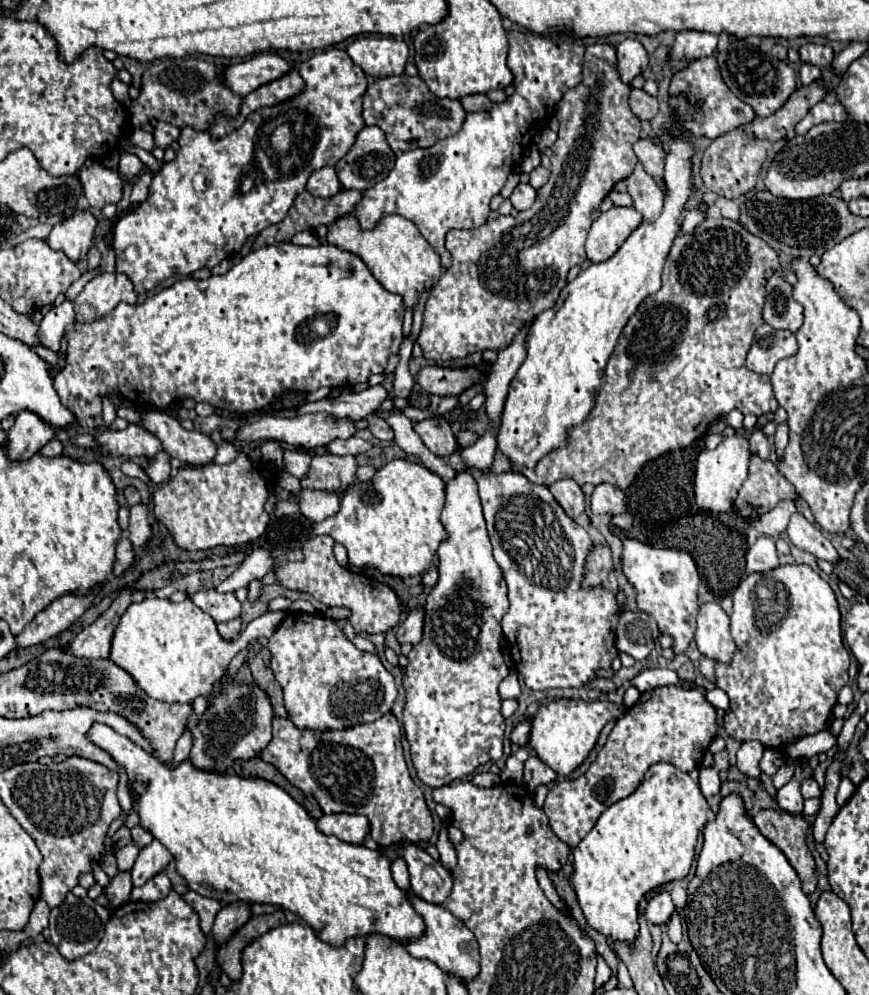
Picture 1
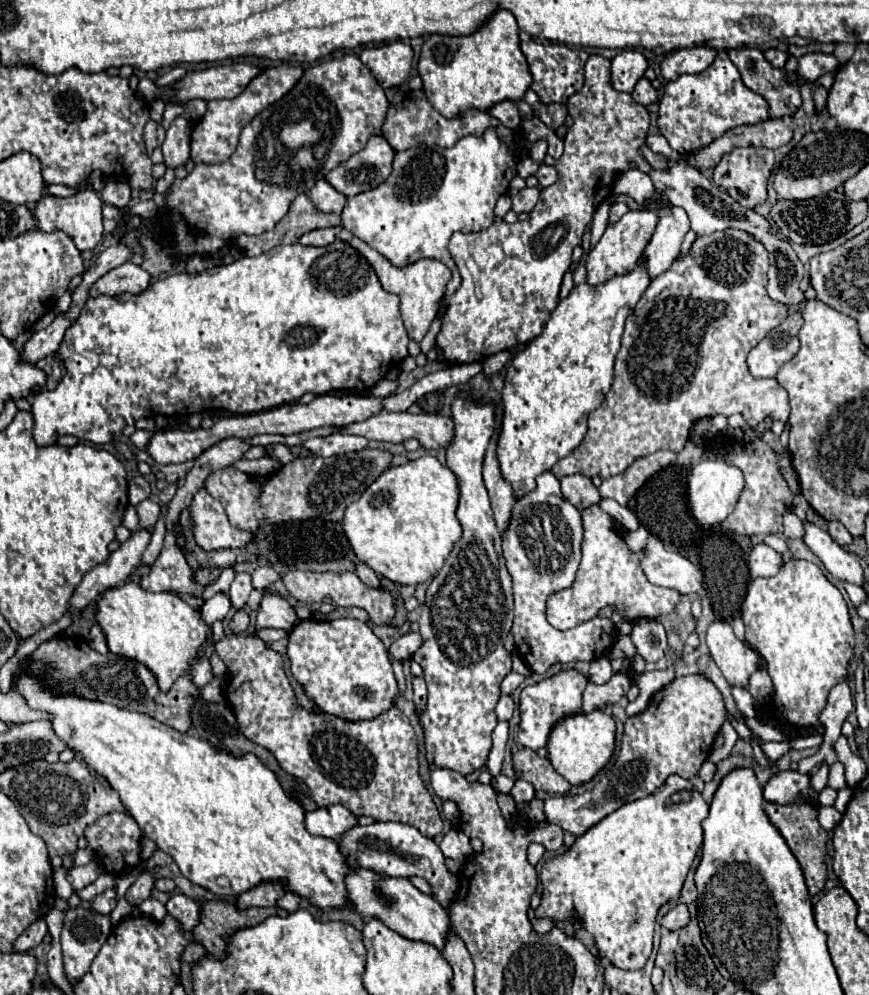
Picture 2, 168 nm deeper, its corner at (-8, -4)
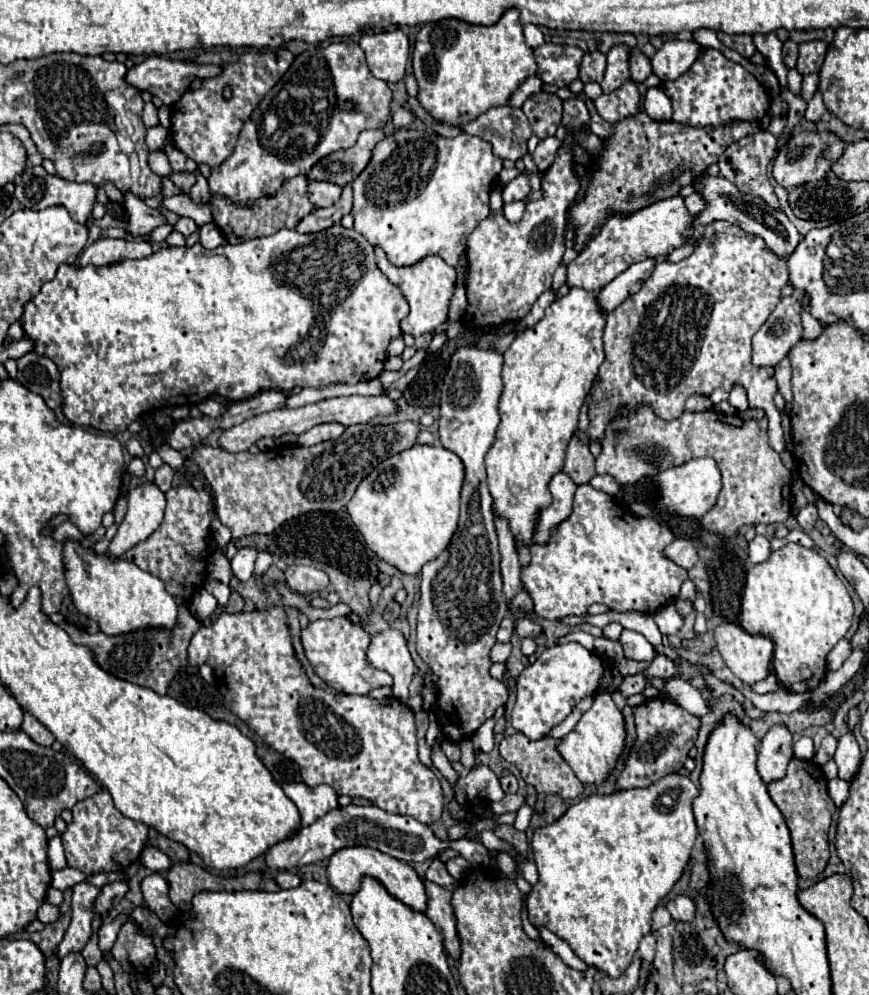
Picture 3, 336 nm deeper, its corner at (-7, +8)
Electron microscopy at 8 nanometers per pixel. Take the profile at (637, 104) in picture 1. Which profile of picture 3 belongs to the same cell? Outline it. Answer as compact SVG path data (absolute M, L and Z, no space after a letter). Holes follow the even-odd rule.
M639 48L629 50L629 70L635 82L643 82L651 74L651 62Z

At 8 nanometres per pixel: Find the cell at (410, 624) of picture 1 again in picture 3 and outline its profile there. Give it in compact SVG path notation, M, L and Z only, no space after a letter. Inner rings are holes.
M385 630L371 638L371 644L367 648L367 662L377 668L385 670L393 676L393 696L401 702L407 702L407 686L411 682L411 676L419 672L415 666L407 642L399 630Z

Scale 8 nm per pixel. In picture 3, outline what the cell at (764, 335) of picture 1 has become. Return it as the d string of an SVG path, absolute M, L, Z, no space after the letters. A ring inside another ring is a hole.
M799 294L783 298L753 336L755 366L775 366L803 336Z

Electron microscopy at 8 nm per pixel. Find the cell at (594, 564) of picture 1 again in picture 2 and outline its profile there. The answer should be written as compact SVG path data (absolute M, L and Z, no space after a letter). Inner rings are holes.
M590 506L582 512L582 520L584 520L584 542L582 542L582 562L576 574L576 580L570 588L566 588L566 592L556 592L550 598L550 604L546 608L548 620L554 628L558 630L566 630L566 628L574 628L576 624L594 618L604 606L614 604L616 610L624 610L626 620L636 620L636 618L656 618L662 614L668 614L674 610L676 602L680 600L678 592L670 592L668 588L658 588L654 584L650 584L640 568L640 554L632 554L622 536L618 536L614 532L614 522L612 518L600 510L600 506Z

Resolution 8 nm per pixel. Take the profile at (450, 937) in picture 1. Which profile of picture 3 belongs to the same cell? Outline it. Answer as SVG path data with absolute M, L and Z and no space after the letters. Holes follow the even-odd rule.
M347 846L347 848L337 850L327 862L327 878L329 878L329 884L335 886L337 892L345 892L345 894L357 892L361 876L373 876L381 880L381 884L385 884L389 894L397 896L401 902L409 904L413 910L419 910L419 912L425 910L425 886L421 884L421 876L405 862L389 854L383 854L381 850L375 850L369 846Z

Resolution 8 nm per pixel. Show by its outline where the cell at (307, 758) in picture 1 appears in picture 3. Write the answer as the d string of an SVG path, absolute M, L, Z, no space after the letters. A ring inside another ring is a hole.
M281 606L239 614L223 612L211 626L201 626L193 634L187 652L191 666L211 666L215 684L223 690L229 710L255 730L273 750L299 764L301 778L307 786L327 784L337 794L341 792L351 798L367 798L387 812L407 814L423 824L433 824L441 818L445 802L443 790L431 768L419 762L411 708L393 696L373 700L369 696L349 696L343 692L315 688L295 656L287 614Z

